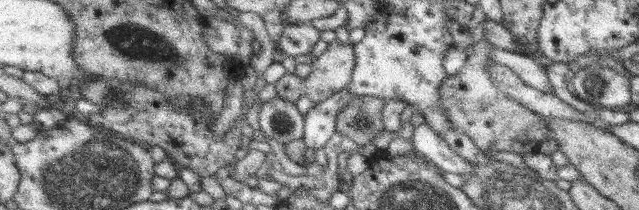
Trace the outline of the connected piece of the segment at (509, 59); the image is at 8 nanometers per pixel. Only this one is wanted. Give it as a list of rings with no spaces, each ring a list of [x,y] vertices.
[[[495,47],[495,49],[493,49],[493,58],[499,64],[511,67],[514,72],[518,73],[520,78],[531,87],[546,94],[550,94],[550,92],[553,91],[553,87],[547,77],[546,68],[532,56]]]

